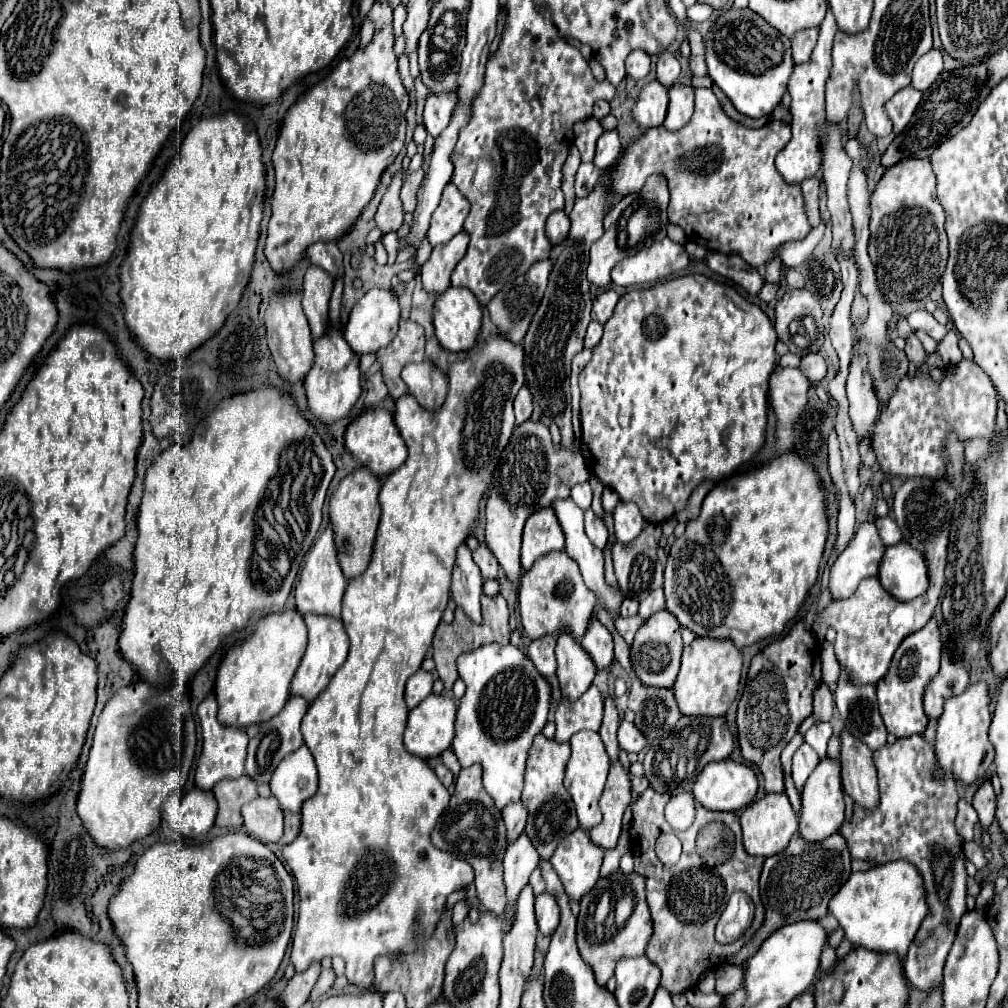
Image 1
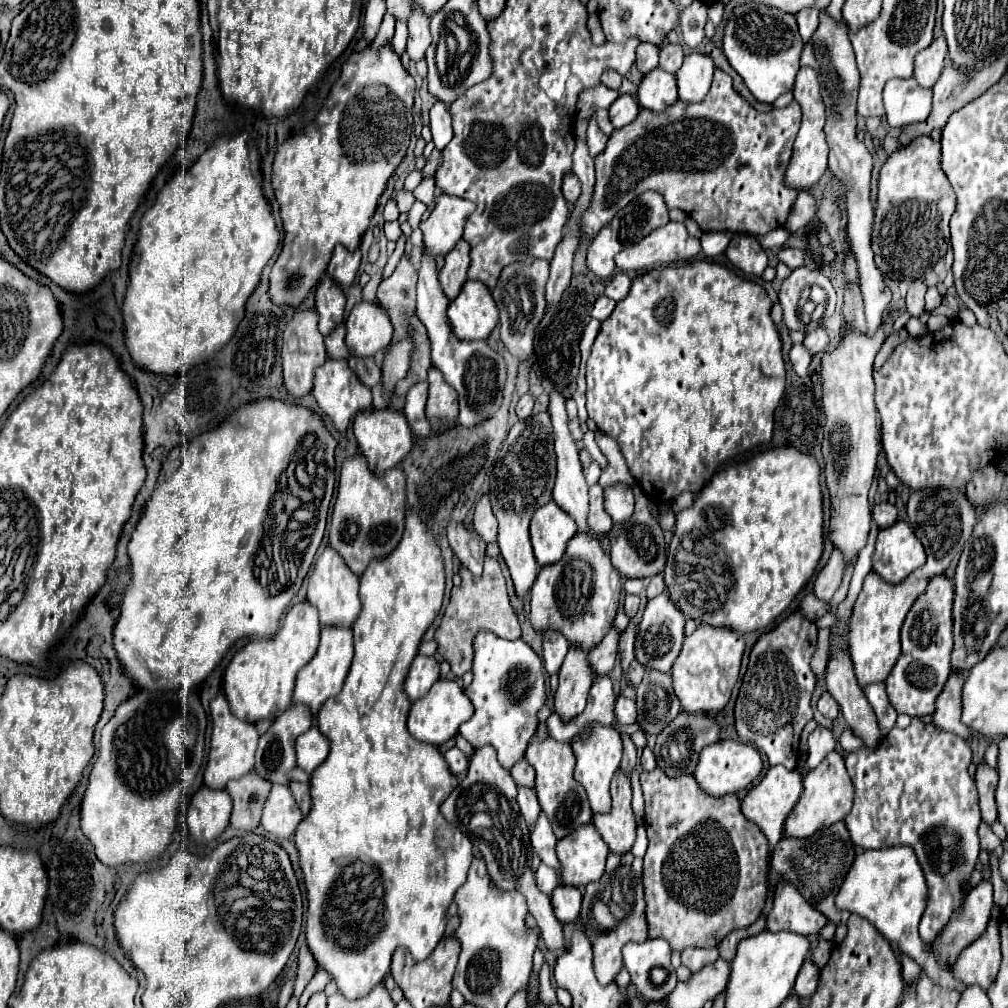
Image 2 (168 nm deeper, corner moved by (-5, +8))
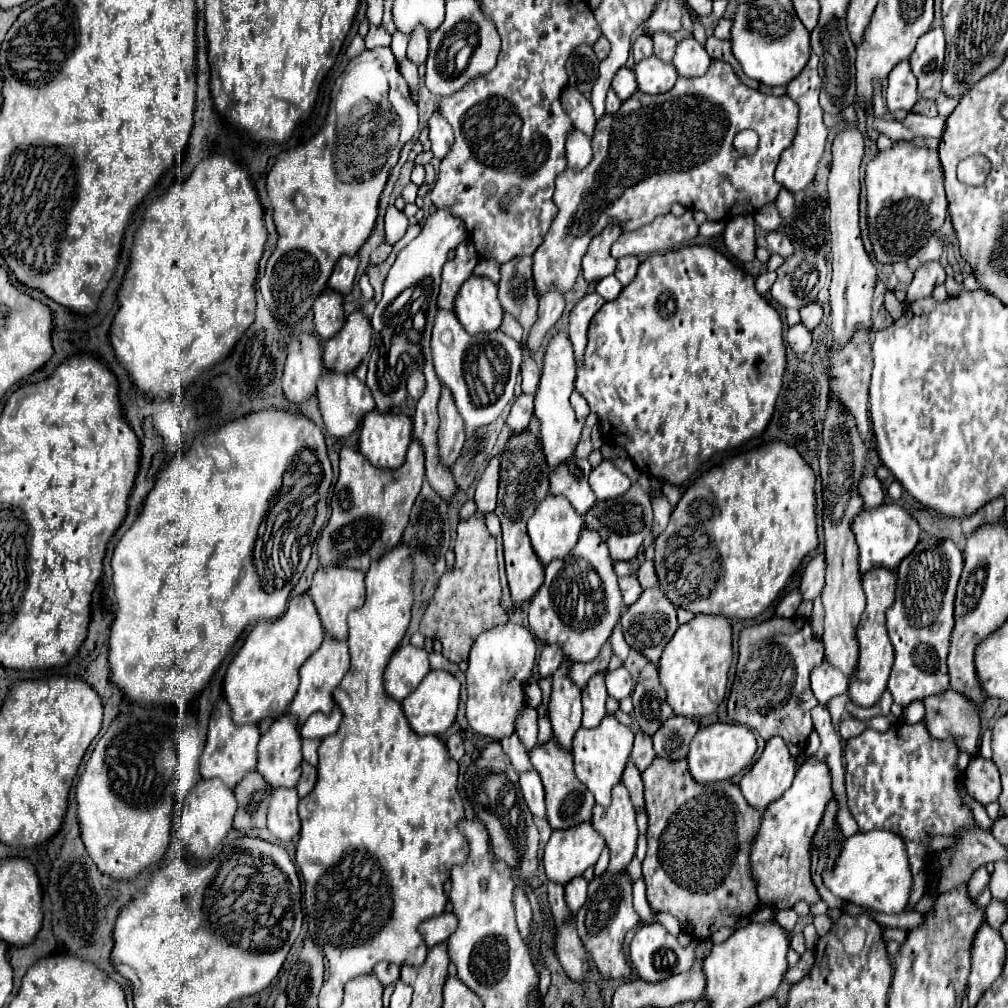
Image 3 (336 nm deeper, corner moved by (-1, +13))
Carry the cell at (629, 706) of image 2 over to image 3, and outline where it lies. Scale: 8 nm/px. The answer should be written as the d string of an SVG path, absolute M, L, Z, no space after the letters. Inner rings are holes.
M619 666L615 670L607 670L605 684L607 684L607 692L611 696L615 696L617 700L623 700L623 698L631 696L631 692L633 692L633 680L631 680L631 674L627 672L625 666Z

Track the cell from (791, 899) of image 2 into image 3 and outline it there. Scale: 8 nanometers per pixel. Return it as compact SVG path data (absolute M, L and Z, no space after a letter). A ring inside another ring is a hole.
M811 758L797 770L791 788L779 800L775 800L771 808L765 808L759 830L751 844L751 874L757 880L757 892L765 906L771 906L775 910L787 910L787 908L793 908L797 900L807 900L815 904L821 898L817 894L817 888L813 888L813 882L811 882L811 872L809 872L811 854L809 852L811 852L813 832L817 830L823 818L823 810L831 798L833 798L833 788L831 788L831 772L827 764L823 760Z

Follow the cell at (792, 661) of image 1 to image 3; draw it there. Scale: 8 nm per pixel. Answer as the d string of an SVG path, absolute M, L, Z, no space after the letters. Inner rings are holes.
M769 618L757 626L743 628L739 634L737 678L751 678L751 688L741 688L741 684L735 680L729 694L729 718L735 724L745 724L759 732L759 736L765 740L771 736L781 736L789 752L799 756L805 750L807 736L813 730L809 712L817 706L817 698L809 688L809 674L821 664L823 656L823 642L821 638L815 638L807 618ZM799 700L801 704L797 704Z

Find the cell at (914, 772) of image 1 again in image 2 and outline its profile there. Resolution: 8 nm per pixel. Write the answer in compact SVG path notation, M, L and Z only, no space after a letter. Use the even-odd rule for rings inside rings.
M913 719L907 729L891 729L891 733L881 739L875 751L857 749L845 757L845 767L855 787L853 809L845 817L851 841L861 849L881 849L899 845L909 845L915 849L915 855L919 859L929 887L929 903L919 925L919 935L925 945L933 945L933 941L943 933L945 925L949 925L953 913L961 909L967 893L965 883L975 871L979 855L977 827L981 823L981 815L977 805L977 789L967 773L969 763L971 749L965 739L953 733L945 733L933 723L927 725L921 719Z

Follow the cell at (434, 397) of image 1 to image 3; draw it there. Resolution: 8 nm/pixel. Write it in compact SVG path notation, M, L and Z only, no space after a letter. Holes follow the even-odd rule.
M443 386L441 390L439 418L441 418L441 424L437 430L437 454L439 454L439 462L451 468L461 456L463 444L465 444L465 430L463 430L461 414L457 412L457 406L447 386Z

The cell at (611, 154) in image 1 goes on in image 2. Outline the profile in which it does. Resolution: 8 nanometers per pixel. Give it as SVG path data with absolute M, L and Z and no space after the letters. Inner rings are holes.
M621 95L611 107L609 107L609 117L613 121L613 129L621 129L629 123L633 123L633 119L637 117L639 107L637 101L631 95Z

